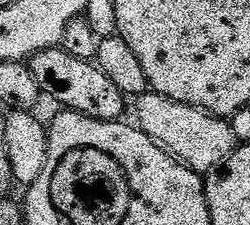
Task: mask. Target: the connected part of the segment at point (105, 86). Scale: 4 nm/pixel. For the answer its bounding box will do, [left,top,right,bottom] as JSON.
[27,48,127,122]

